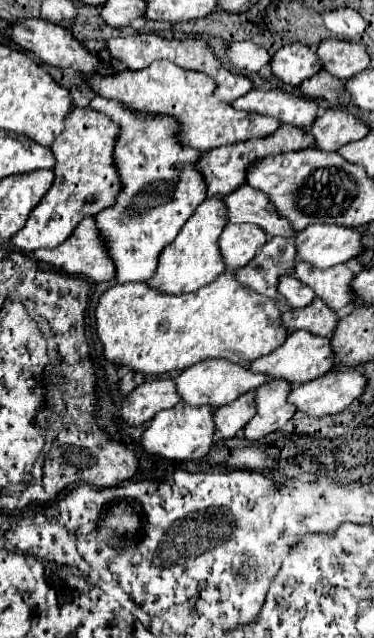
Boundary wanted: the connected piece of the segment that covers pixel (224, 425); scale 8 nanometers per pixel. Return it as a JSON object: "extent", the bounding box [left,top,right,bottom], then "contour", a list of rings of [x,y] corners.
{"extent":[213,392,255,438],"contour":[[[247,392],[235,402],[213,412],[215,434],[219,438],[233,438],[255,416],[255,394]]]}

